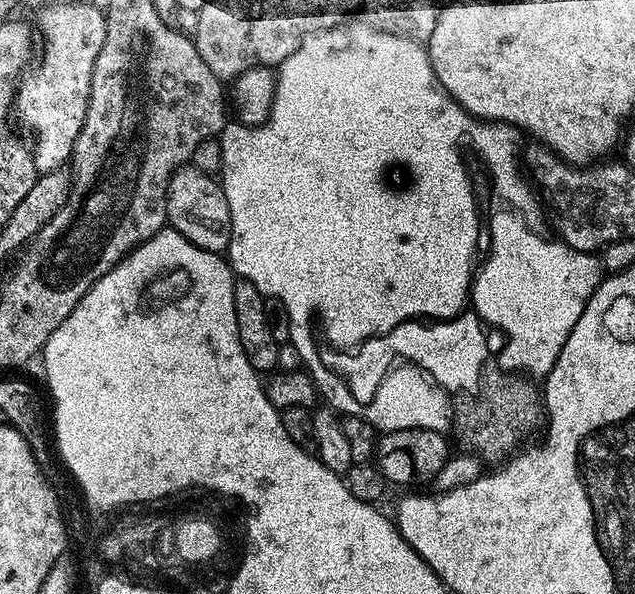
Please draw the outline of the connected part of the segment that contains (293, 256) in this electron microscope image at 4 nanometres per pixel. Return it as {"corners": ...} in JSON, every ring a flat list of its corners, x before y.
{"corners":[[352,21,341,22,339,25,326,29,322,33,314,33,310,37,306,37,306,41,302,41,302,45,298,45,298,49,294,49,294,53,290,53,290,57,286,57,286,61,280,64,275,72,276,89,273,93,271,118,265,120,260,126,248,126,239,121,225,122,218,136,221,145,221,167,218,172,218,179,224,188,226,202,230,209,232,236,229,239,226,258,233,272,239,278,253,283,265,297,280,299,286,305,286,313,290,313,289,340,294,345,294,349,298,349,300,362,316,382,317,392,322,396,323,402,325,404,340,403,340,407,344,407,344,403,348,403,348,415,356,415,356,403,352,401,352,396,348,395,348,391,345,391,345,386,341,386,335,370,332,370,329,366,327,368,325,365,327,363,325,360,334,357,332,352,323,351,323,349,316,347,316,338,314,337,315,323,320,323,320,331,324,331,324,335,328,335,328,343,352,343,355,340,363,340,365,336,370,336,375,332,382,332,384,327,396,329,399,323,412,320,412,311,421,311,424,315,427,312,432,312,433,316,439,315,443,320,452,319,464,311,466,304,469,302,467,297,464,296,464,283,470,282,468,259,470,259,470,249,472,249,472,243,474,243,472,237,470,237,470,219,495,219,496,171,492,171,492,163,488,163,488,159,484,159,484,151,480,151,480,147,476,147,476,143,472,143,472,135,468,135,468,131,464,131,464,127,460,127,460,123,456,123,456,119,452,119,452,115,448,115,448,107,444,107,444,103,451,103,453,99,438,81,438,77,430,65,430,57,425,44,415,39,407,39,405,35,391,35,389,31,381,31,379,27,368,21,365,21,365,23,348,22]]}

